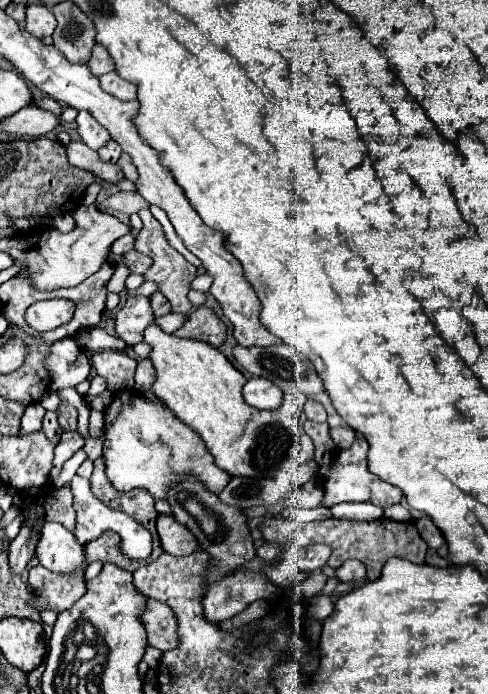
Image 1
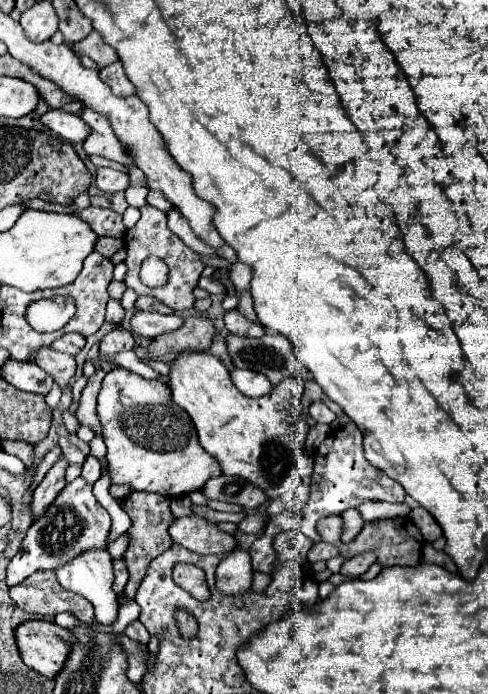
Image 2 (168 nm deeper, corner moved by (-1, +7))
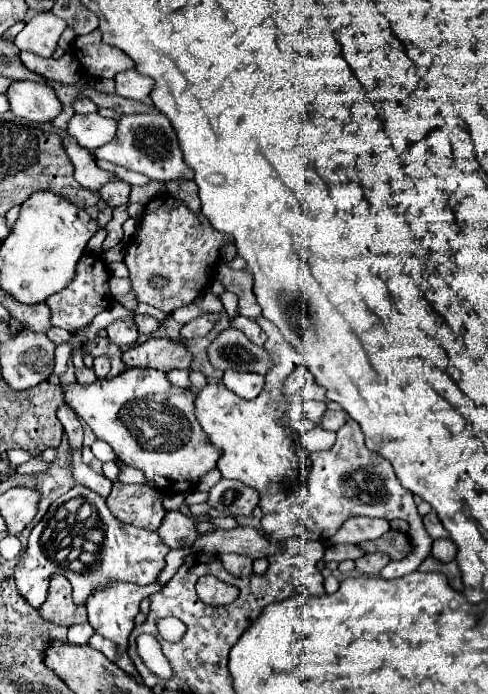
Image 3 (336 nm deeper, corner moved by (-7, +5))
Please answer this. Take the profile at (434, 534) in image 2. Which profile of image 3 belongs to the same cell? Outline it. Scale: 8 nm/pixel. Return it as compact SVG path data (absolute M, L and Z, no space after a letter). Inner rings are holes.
M430 511L426 517L424 517L424 527L426 531L430 533L432 539L440 539L440 537L448 537L448 531L444 529L444 525L440 523L438 515L434 511Z

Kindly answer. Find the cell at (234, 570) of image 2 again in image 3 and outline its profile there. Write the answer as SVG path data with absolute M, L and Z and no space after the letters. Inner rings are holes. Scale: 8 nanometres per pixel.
M224 553L220 555L226 571L230 571L236 577L246 577L252 573L252 559L246 555L236 555L236 553Z

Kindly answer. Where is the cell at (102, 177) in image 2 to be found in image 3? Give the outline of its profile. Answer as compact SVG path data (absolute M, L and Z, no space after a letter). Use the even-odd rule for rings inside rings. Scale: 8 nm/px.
M110 181L100 189L100 197L106 201L110 207L120 207L128 203L130 195L130 185L124 181Z

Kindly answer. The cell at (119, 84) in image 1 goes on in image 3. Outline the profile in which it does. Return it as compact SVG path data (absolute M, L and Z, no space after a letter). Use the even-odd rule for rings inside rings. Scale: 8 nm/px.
M128 69L124 73L118 73L114 77L114 81L116 81L118 95L128 97L128 99L136 99L136 101L144 101L154 87L154 81L146 75L140 75L136 69Z

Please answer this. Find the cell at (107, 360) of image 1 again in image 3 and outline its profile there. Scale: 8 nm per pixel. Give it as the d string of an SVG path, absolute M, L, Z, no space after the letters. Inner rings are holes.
M118 319L118 321L110 323L106 327L106 331L108 331L108 339L118 345L132 345L138 339L134 319Z

